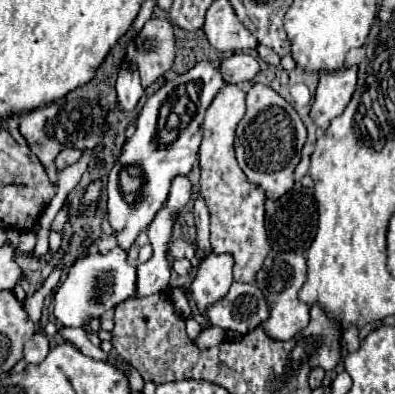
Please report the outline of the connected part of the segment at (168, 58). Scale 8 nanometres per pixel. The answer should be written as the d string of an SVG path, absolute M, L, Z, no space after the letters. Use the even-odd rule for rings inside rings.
M161 17L149 19L139 37L133 37L129 43L125 57L137 65L143 87L155 83L171 69L175 59L175 35L171 23Z

